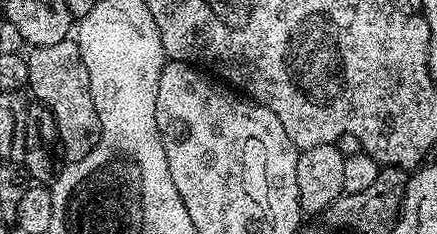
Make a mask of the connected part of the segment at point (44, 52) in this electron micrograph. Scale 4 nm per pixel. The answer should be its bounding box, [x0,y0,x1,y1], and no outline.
[26,39,102,162]

